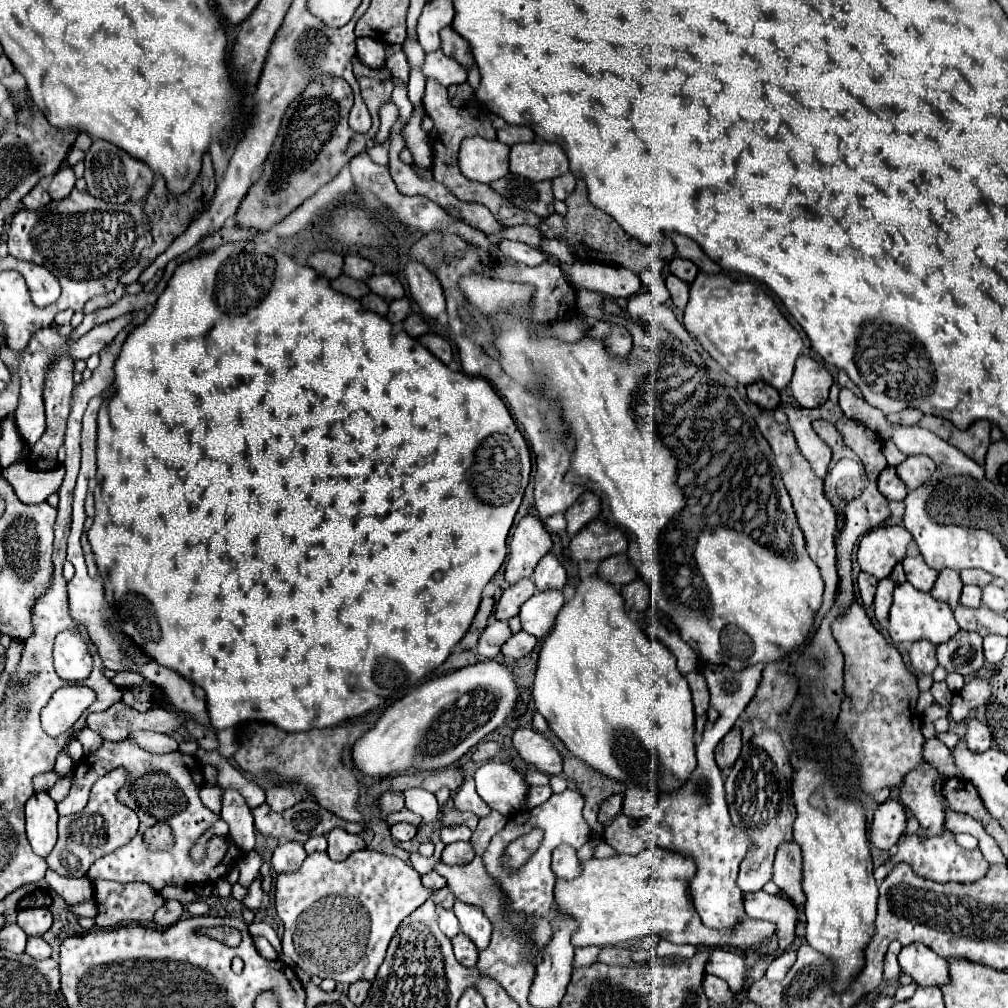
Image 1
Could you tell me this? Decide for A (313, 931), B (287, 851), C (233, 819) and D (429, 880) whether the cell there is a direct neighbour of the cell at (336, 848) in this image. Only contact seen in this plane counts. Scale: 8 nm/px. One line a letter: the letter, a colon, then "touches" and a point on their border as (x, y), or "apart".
A: touches (346, 858)
B: apart
C: apart
D: apart

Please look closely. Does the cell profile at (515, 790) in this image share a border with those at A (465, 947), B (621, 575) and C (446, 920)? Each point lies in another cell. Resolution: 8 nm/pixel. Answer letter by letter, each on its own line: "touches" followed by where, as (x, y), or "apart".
A: apart
B: apart
C: apart

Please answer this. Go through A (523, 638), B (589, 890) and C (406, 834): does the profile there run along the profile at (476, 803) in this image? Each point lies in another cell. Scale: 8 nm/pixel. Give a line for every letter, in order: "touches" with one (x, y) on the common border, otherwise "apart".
A: apart
B: apart
C: apart

